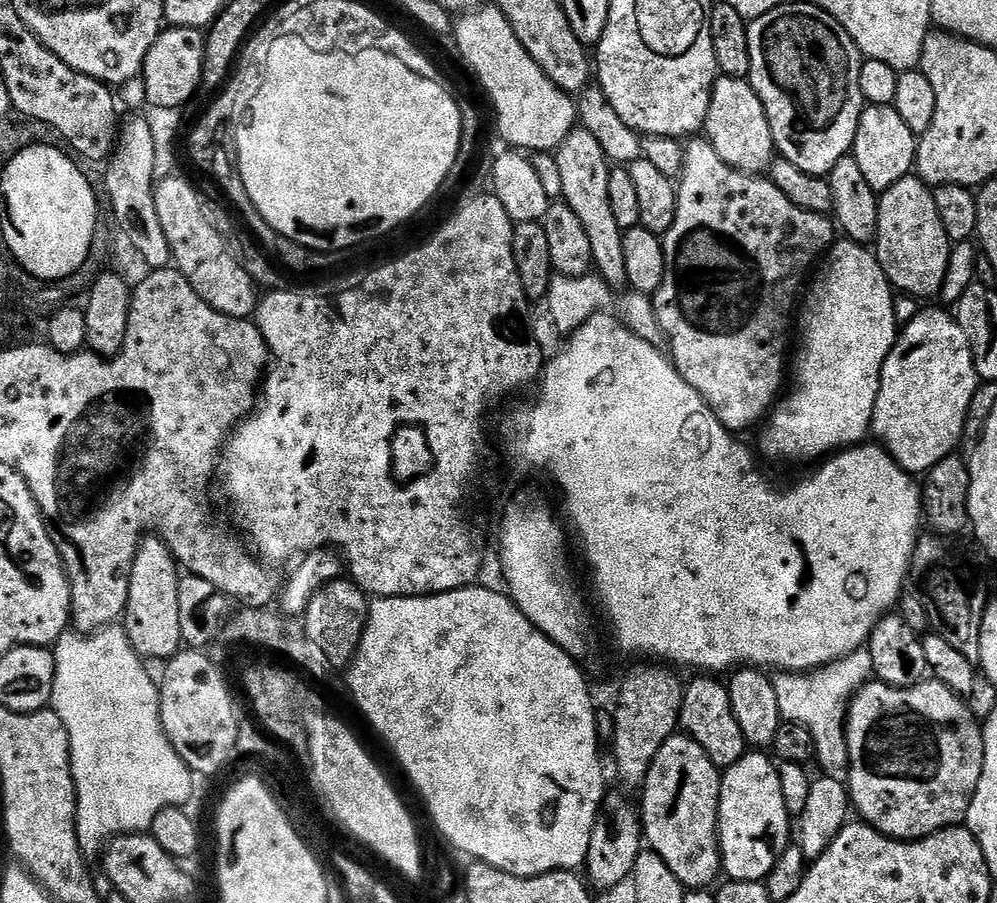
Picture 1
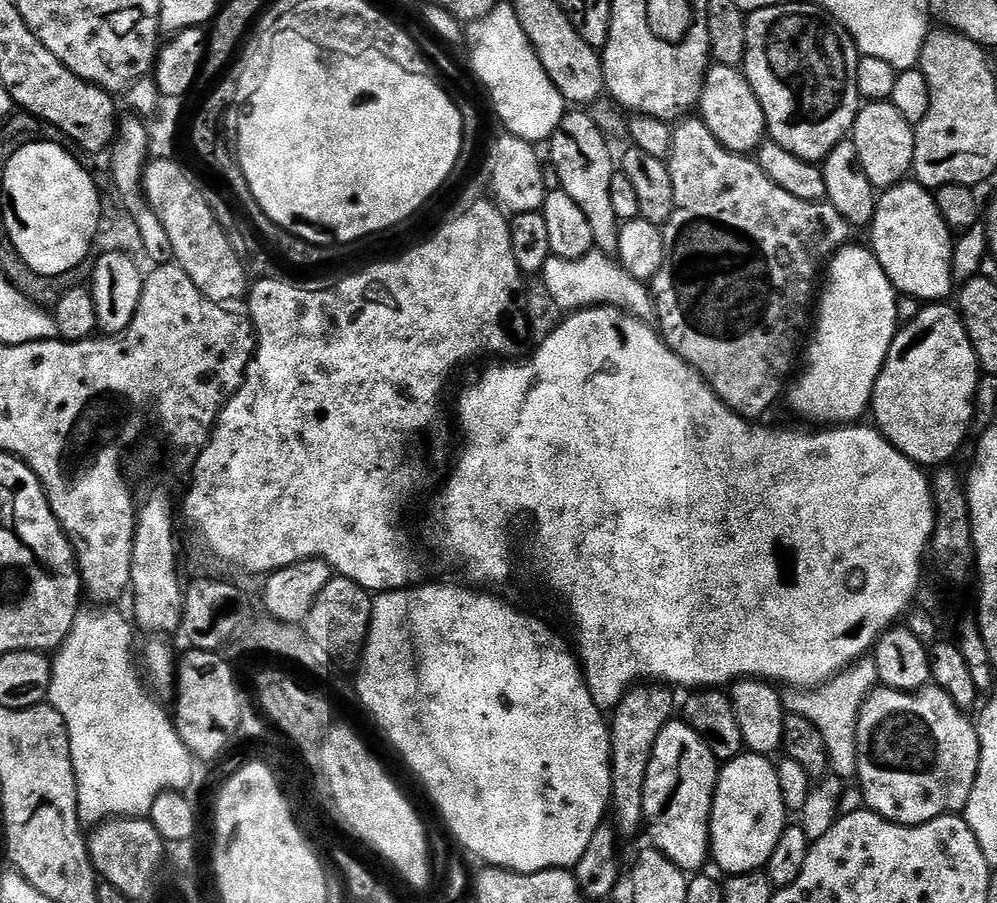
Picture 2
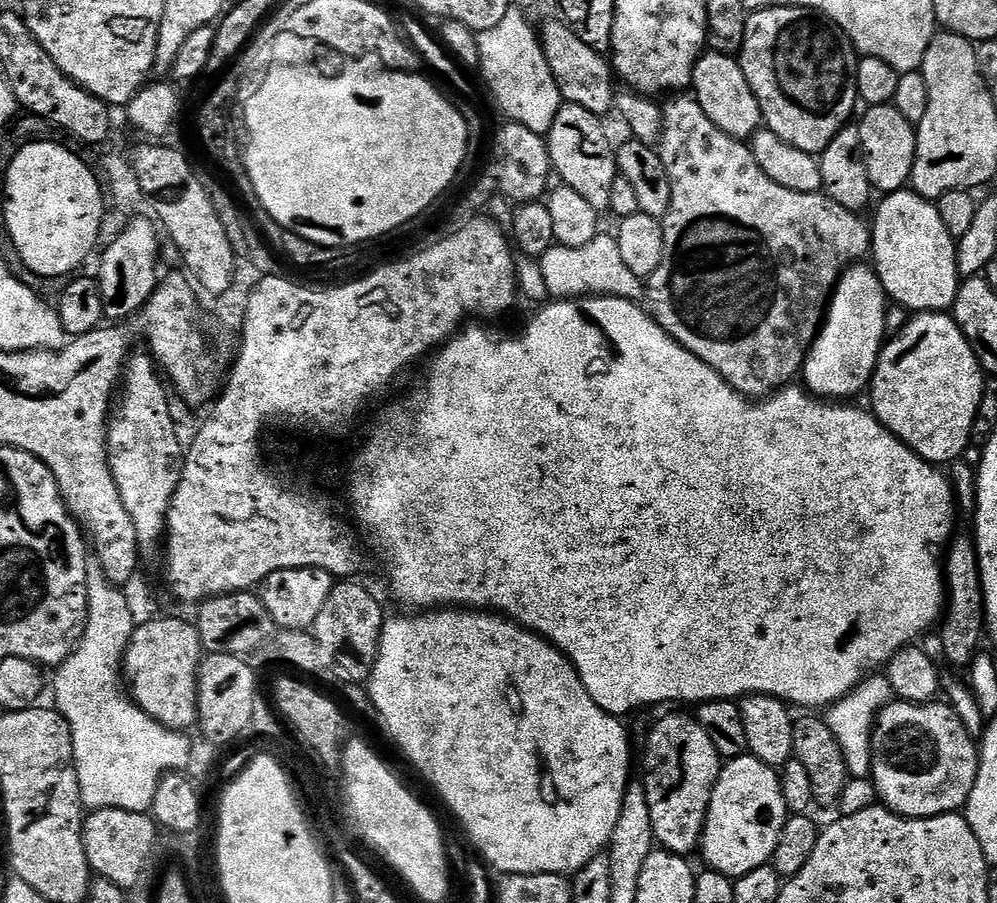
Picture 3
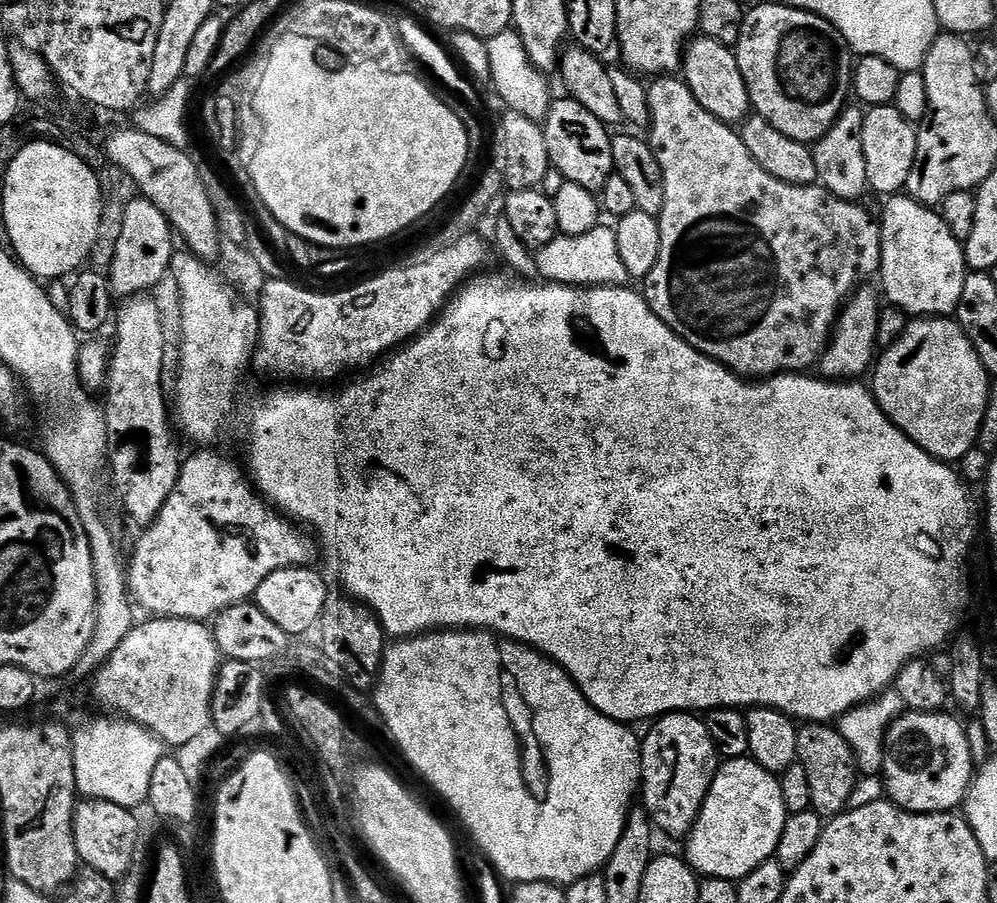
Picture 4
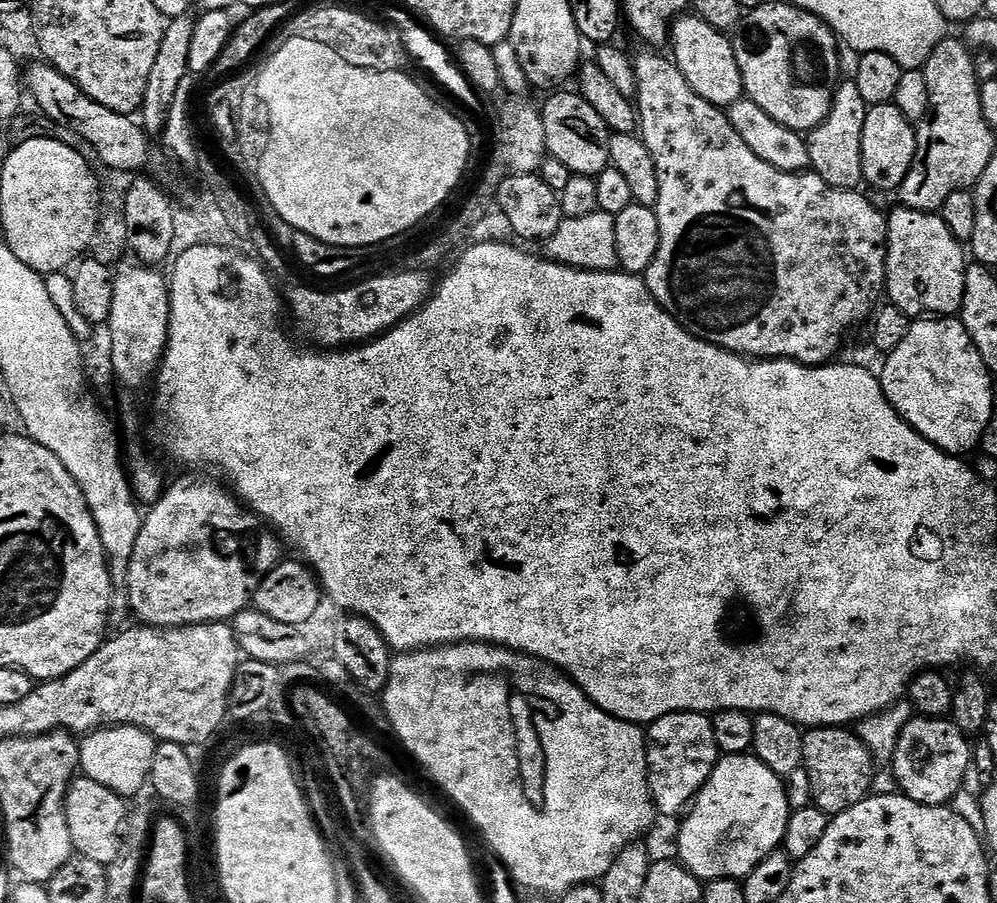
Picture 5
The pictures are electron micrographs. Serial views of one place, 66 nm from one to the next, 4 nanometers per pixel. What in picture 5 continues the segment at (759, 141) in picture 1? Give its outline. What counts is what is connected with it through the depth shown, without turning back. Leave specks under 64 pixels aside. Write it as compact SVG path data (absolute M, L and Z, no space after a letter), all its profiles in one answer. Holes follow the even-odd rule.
M685 14L673 23L670 29L671 59L686 82L706 102L727 110L744 96L742 74L738 70L738 58L734 58L732 41L725 33L714 30L702 17Z

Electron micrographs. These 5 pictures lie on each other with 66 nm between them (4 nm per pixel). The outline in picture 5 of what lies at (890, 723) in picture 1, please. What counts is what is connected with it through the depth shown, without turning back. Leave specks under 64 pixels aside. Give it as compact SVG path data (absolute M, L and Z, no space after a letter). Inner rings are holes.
M913 718L898 735L890 771L903 795L938 808L947 805L965 787L964 779L969 778L972 768L972 749L969 737L963 736L951 719Z

